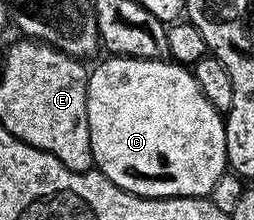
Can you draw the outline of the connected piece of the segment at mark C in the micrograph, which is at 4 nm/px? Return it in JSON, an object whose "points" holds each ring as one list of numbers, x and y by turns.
{"points":[[117,55,114,57,104,58,104,63,99,63,94,68,90,68,87,77,87,116,89,117,89,145,93,149,93,164,99,172,109,181,113,181,113,185,117,185,121,189,125,189,134,195,140,195,146,199,168,199,169,197,193,197,194,195,210,196,213,185,217,185,217,181,228,170,227,166,227,146,225,145,225,129,227,128,224,116,217,109,213,109,213,105,209,105,209,101,205,97,205,93,201,93,201,85,197,85,194,70,188,69,184,64,166,59,134,59,128,55]]}

